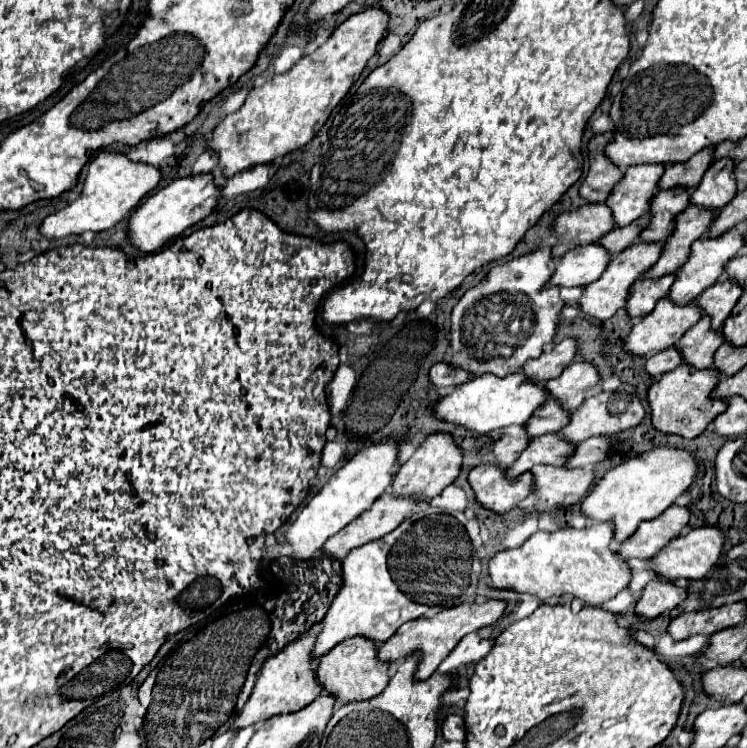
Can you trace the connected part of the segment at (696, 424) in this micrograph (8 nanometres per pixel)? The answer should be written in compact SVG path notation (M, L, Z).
M680 364L680 368L674 368L664 376L660 376L648 390L654 428L664 434L680 434L684 438L694 438L702 434L706 426L720 412L724 412L724 408L728 408L728 400L716 400L712 396L718 380L720 380L718 368L710 366L704 370L698 370L698 368L692 368L690 364Z

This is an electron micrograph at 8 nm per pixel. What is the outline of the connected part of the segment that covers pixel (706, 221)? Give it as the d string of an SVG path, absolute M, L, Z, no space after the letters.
M688 206L676 218L676 228L666 240L660 260L642 278L660 278L664 274L676 272L676 268L680 268L680 264L684 264L684 260L688 258L688 248L692 246L692 242L708 232L716 214L718 210Z

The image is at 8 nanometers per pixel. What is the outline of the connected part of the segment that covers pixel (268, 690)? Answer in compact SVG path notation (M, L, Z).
M318 624L312 626L300 638L290 642L282 652L278 652L276 656L270 656L264 662L246 706L234 718L234 726L238 730L258 720L266 720L274 714L296 712L324 692L324 688L320 688L320 682L316 680L316 666L314 666L316 660L312 660L312 644L316 644L316 632L320 632L318 628L320 628Z

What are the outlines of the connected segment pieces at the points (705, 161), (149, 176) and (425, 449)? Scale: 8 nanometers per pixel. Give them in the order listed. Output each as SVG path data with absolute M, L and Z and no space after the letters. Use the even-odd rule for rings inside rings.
M712 148L698 152L684 164L670 164L668 170L664 172L664 176L660 178L660 188L664 190L664 188L684 186L684 188L692 190L692 188L696 188L696 184L700 184L700 180L710 164L712 164Z
M102 150L90 164L88 176L84 182L82 196L68 204L66 208L50 214L40 224L40 232L48 238L64 238L70 234L82 234L86 230L102 232L116 226L120 220L132 214L144 196L148 196L160 182L162 170L152 164L134 162L122 152Z
M436 432L430 434L420 446L418 450L410 456L410 460L406 464L402 464L402 468L396 474L396 480L392 482L394 494L398 496L420 496L422 500L432 500L436 494L440 494L448 484L452 484L460 470L462 470L462 458L464 458L464 450L456 444L456 438L450 432Z

